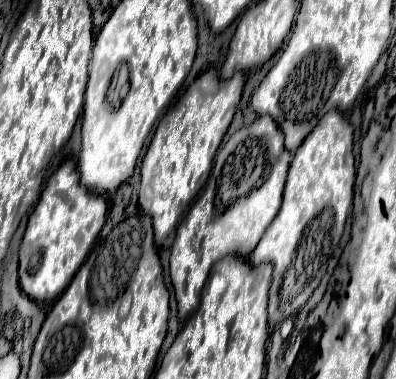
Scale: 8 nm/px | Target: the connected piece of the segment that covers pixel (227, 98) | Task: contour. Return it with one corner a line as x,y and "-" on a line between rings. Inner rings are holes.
214,69
202,73
180,97
180,101
162,117
156,135
142,161
140,209
152,217
156,245
176,229
180,217
188,211
200,189
206,185
214,155
228,131
242,97
244,73
222,81

